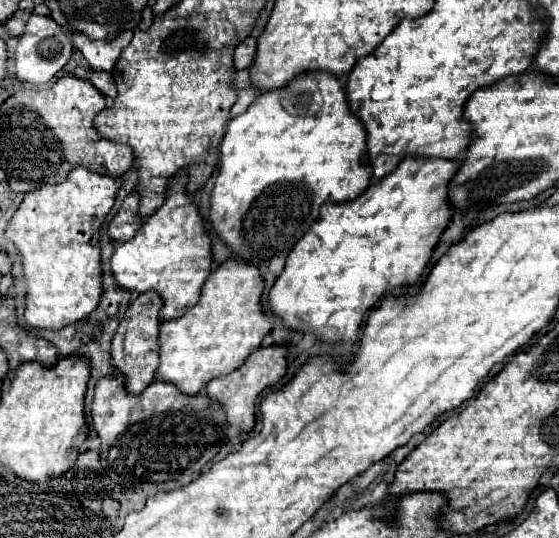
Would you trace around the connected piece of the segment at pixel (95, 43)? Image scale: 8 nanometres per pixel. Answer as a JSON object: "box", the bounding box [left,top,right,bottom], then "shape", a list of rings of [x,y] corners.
{"box":[75,30,131,72],"shape":[[[125,30],[113,40],[87,40],[75,32],[75,46],[85,56],[91,70],[111,72],[121,50],[131,42],[131,32]]]}

